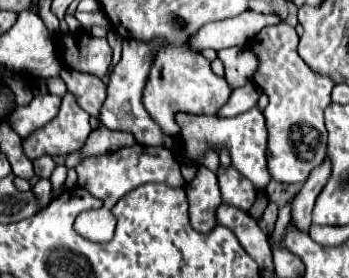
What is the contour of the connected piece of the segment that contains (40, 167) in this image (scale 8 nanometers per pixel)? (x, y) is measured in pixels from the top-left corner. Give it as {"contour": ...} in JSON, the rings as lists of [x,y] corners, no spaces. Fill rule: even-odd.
{"contour":[[[39,157],[33,161],[33,169],[35,169],[35,175],[41,177],[41,179],[47,179],[51,175],[51,171],[55,169],[55,161],[51,157]]]}

